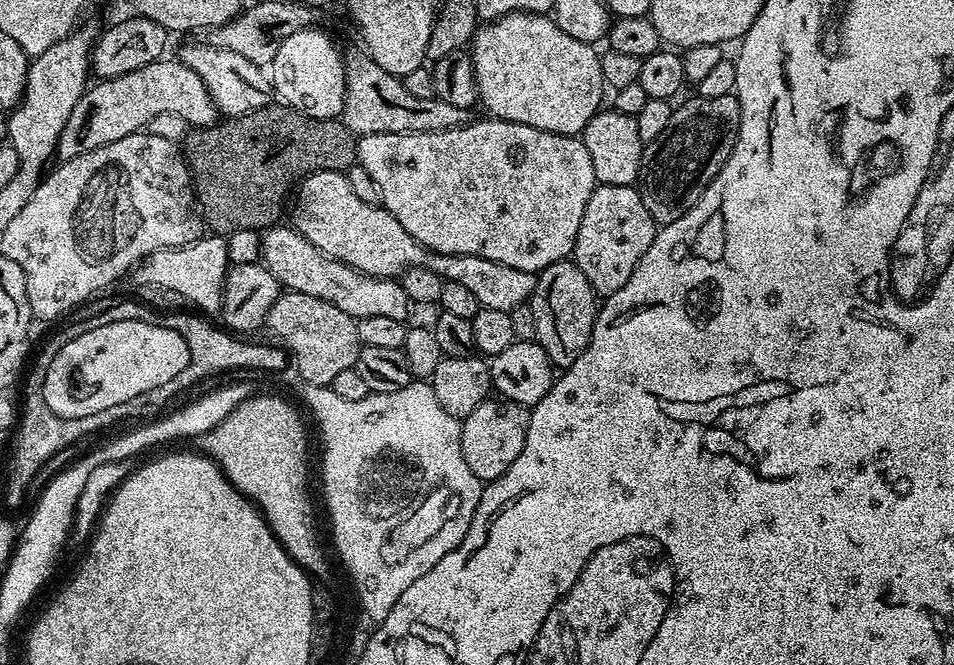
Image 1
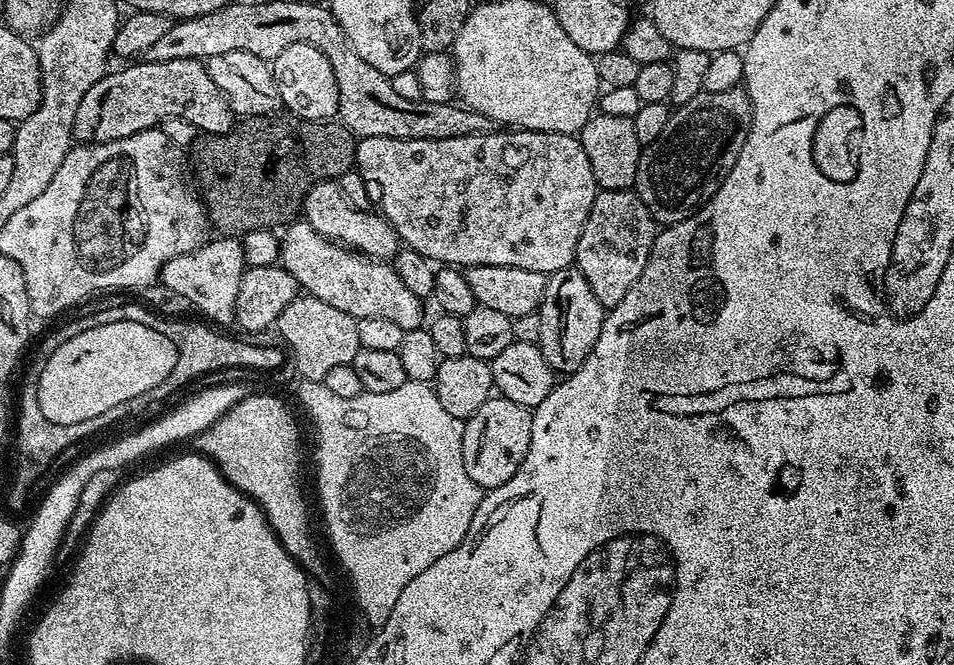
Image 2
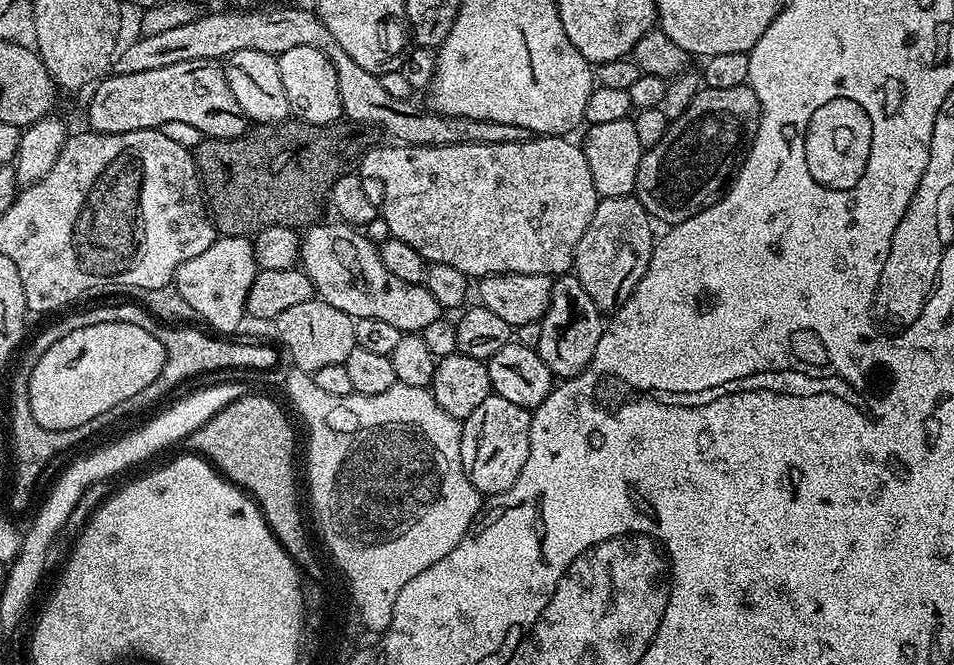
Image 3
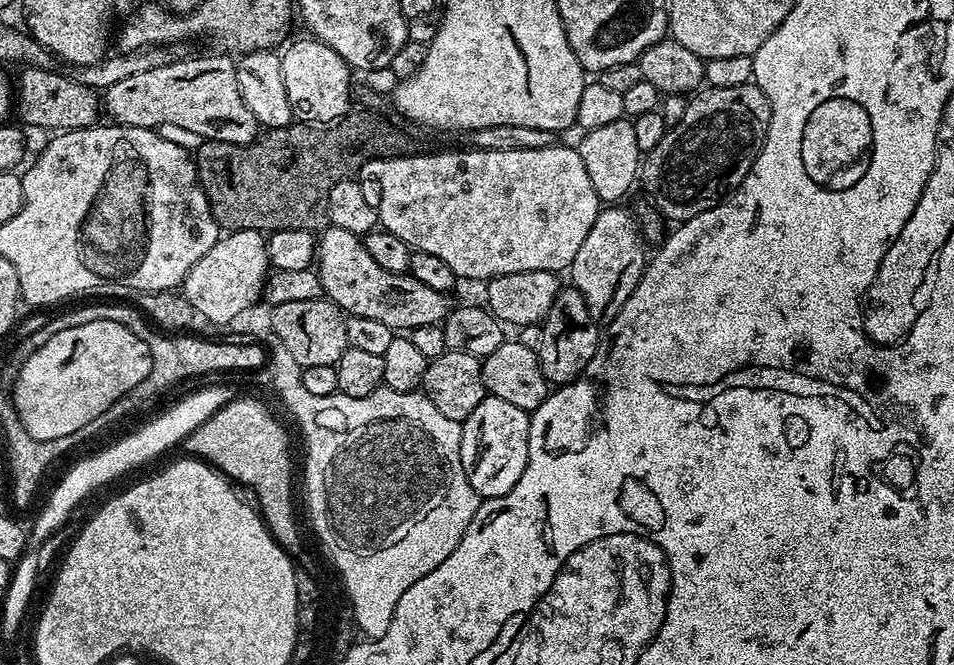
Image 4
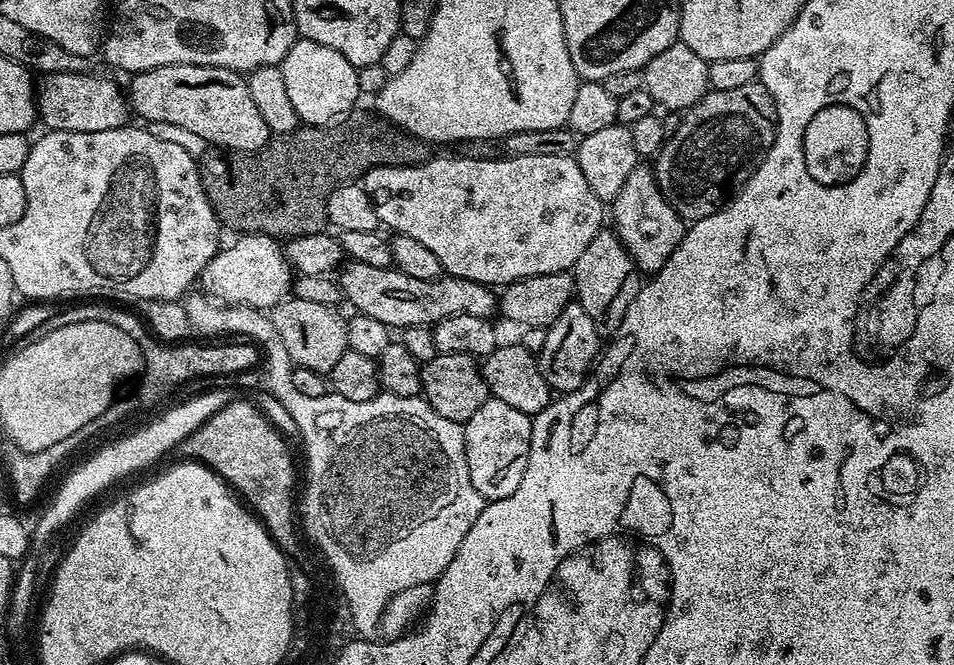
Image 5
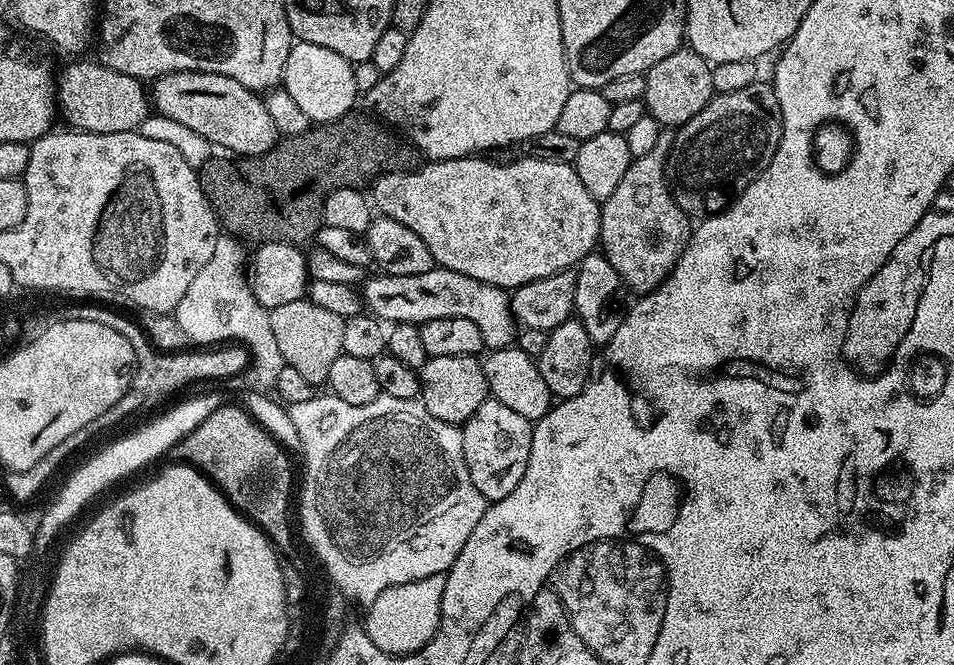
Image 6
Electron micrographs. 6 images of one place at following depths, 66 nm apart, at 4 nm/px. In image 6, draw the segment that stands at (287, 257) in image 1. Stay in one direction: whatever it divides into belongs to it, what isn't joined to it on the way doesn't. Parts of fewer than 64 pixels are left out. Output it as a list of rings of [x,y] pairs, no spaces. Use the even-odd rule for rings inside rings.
[[[434,266],[426,274],[376,274],[373,280],[365,279],[362,284],[362,304],[371,315],[397,324],[422,325],[434,318],[470,318],[470,322],[482,330],[485,345],[492,350],[509,347],[518,332],[510,296],[505,289],[439,266]]]

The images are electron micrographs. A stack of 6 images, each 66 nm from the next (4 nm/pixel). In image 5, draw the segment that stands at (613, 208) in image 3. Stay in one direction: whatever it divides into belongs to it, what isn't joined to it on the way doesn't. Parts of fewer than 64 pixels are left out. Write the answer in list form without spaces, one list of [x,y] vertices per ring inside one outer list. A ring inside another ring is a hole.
[[[602,230],[582,250],[582,258],[571,268],[574,281],[574,300],[582,306],[586,314],[594,321],[594,330],[598,330],[601,337],[611,337],[618,330],[630,302],[634,302],[636,291],[642,283],[642,273],[636,267],[630,254],[619,240],[615,231]]]

